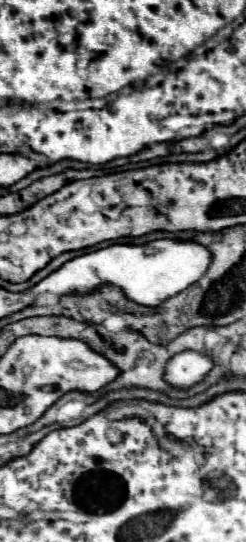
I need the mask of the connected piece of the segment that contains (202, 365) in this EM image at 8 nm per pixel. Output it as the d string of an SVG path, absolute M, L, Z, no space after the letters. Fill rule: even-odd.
M182 351L172 355L164 369L164 381L176 389L190 389L200 383L208 371L214 367L214 361L200 351Z

